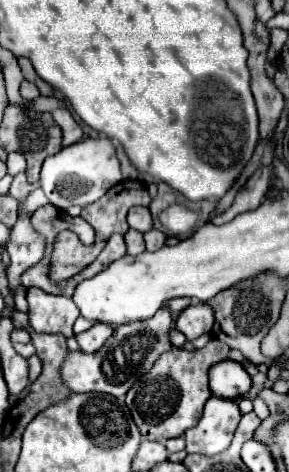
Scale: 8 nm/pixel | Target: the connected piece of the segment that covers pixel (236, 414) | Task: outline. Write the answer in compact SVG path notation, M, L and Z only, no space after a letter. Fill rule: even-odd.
M210 397L196 427L184 433L186 451L216 455L228 449L240 421L240 409L232 399Z

